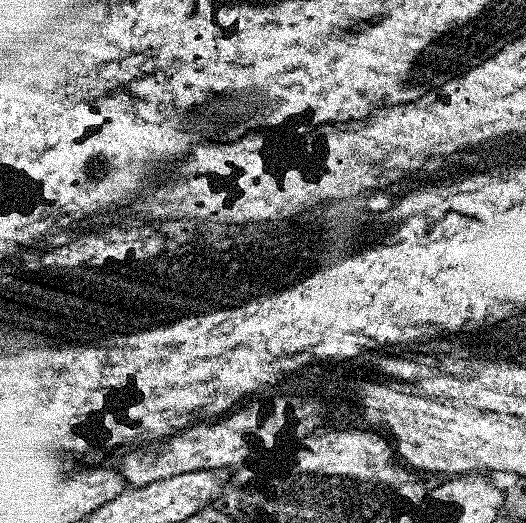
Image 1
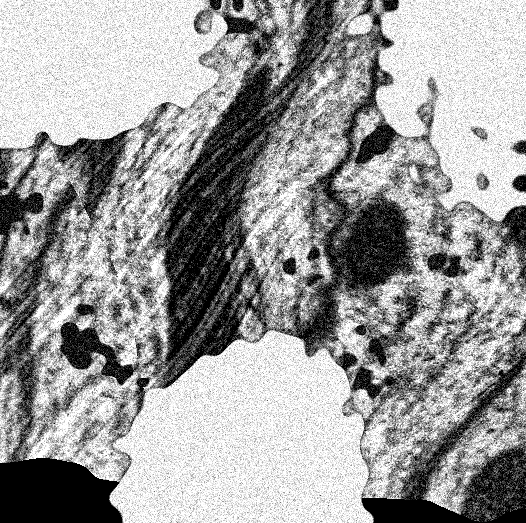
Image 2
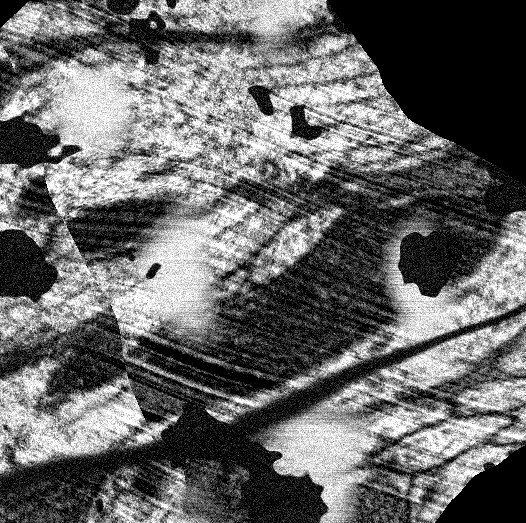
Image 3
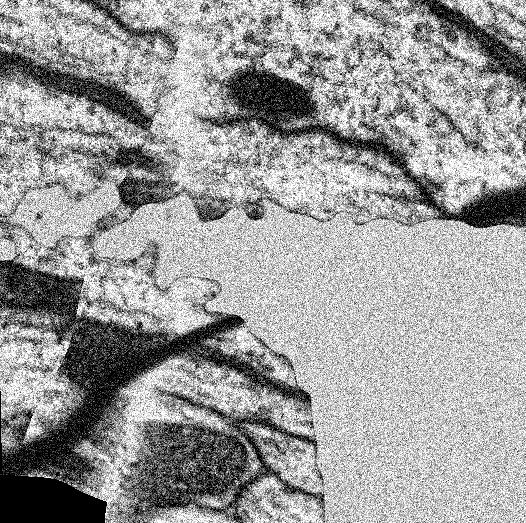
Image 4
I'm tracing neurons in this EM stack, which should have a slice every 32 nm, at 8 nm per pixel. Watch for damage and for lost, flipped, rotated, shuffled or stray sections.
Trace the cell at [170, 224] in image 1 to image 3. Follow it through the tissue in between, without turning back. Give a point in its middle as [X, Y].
[225, 288]

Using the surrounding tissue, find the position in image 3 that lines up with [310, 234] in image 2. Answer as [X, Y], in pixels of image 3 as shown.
[133, 266]

